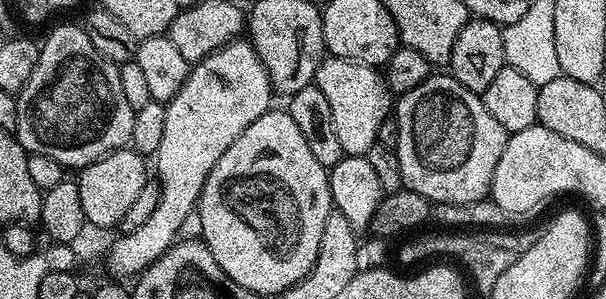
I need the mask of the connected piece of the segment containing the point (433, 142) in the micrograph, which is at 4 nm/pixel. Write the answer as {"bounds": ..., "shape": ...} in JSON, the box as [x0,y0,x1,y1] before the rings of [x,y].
{"bounds":[394,74,510,204],"shape":[[[432,74],[395,101],[394,115],[398,122],[398,142],[394,151],[407,191],[422,194],[436,204],[476,203],[491,193],[494,166],[498,166],[498,158],[502,158],[510,133],[494,119],[490,110],[486,110],[477,93],[458,83],[451,74]]]}

